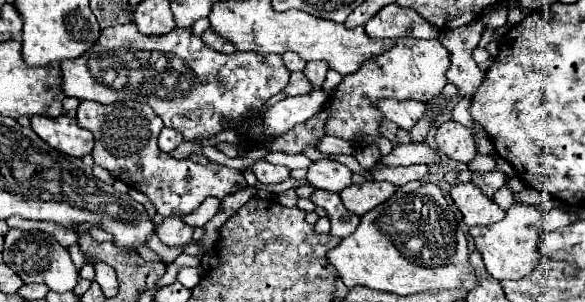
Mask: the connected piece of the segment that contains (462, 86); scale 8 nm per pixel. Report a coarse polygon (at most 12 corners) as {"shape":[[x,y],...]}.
{"shape":[[482,19],[442,31],[450,53],[446,79],[460,95],[474,95],[484,73],[472,59]]}

